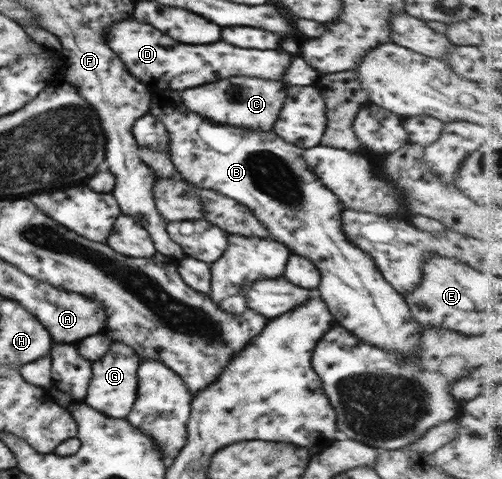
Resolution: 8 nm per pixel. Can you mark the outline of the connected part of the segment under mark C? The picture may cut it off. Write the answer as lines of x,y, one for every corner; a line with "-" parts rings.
227,78
203,88
189,88
181,92
182,103
191,112
200,114
217,124
242,126
251,130
272,130
287,96
286,82
261,78

